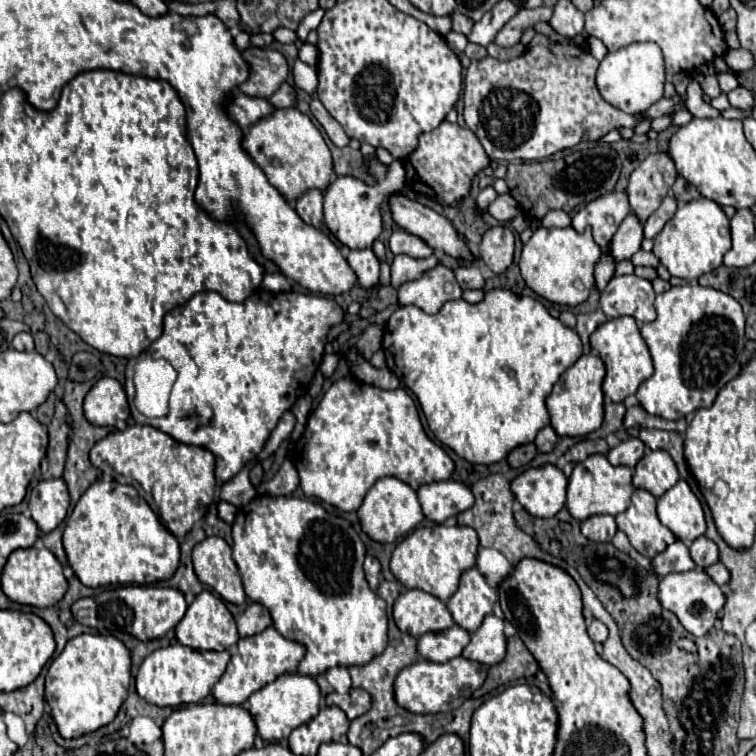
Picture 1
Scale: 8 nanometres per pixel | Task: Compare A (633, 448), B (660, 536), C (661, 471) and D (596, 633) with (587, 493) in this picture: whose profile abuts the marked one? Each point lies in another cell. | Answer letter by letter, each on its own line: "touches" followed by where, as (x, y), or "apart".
A: touches (617, 465)
B: touches (628, 504)
C: touches (632, 479)
D: apart

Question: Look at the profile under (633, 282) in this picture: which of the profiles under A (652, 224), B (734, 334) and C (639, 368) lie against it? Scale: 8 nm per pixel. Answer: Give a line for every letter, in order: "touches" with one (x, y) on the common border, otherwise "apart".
A: apart
B: touches (655, 312)
C: touches (626, 315)

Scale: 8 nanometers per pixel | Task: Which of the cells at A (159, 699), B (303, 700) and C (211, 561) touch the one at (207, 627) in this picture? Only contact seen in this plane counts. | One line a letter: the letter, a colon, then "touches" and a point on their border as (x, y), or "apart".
A: touches (201, 649)
B: apart
C: touches (216, 594)

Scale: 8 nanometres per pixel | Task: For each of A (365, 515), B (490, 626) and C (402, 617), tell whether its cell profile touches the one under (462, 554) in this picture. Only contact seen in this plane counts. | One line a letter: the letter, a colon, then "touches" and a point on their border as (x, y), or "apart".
A: touches (407, 533)
B: apart
C: touches (426, 593)

